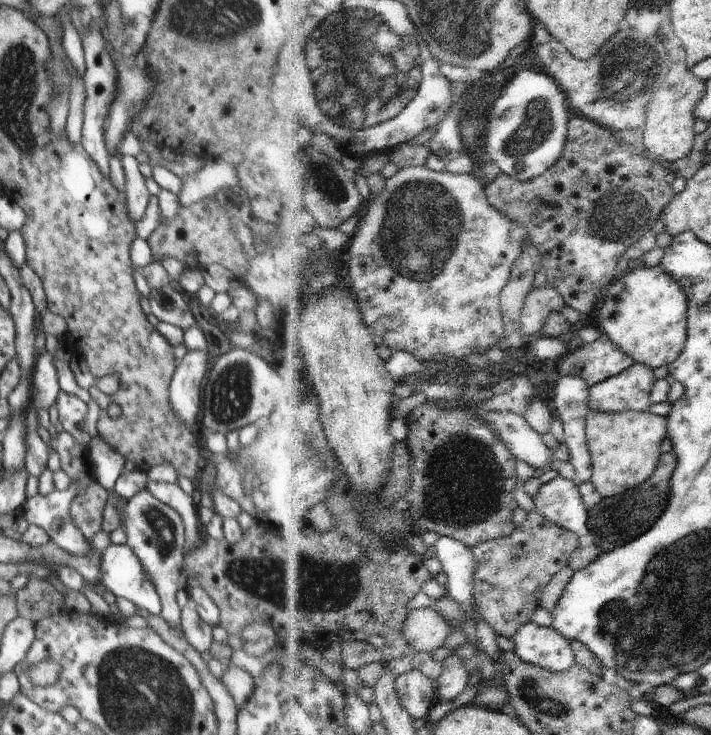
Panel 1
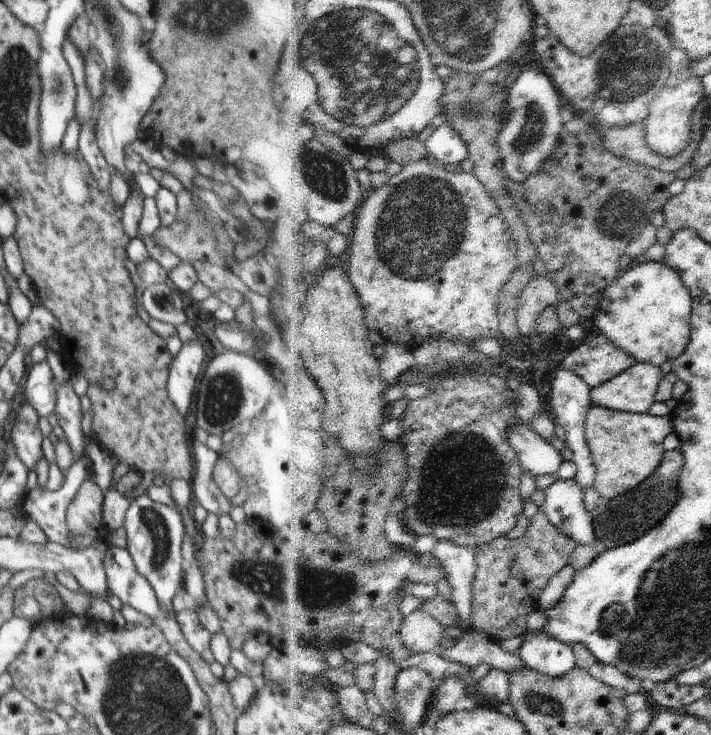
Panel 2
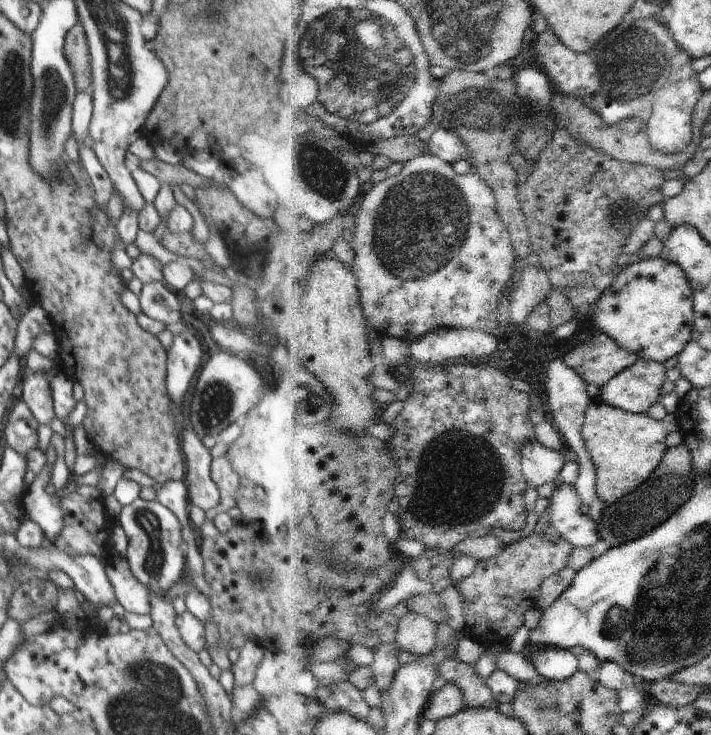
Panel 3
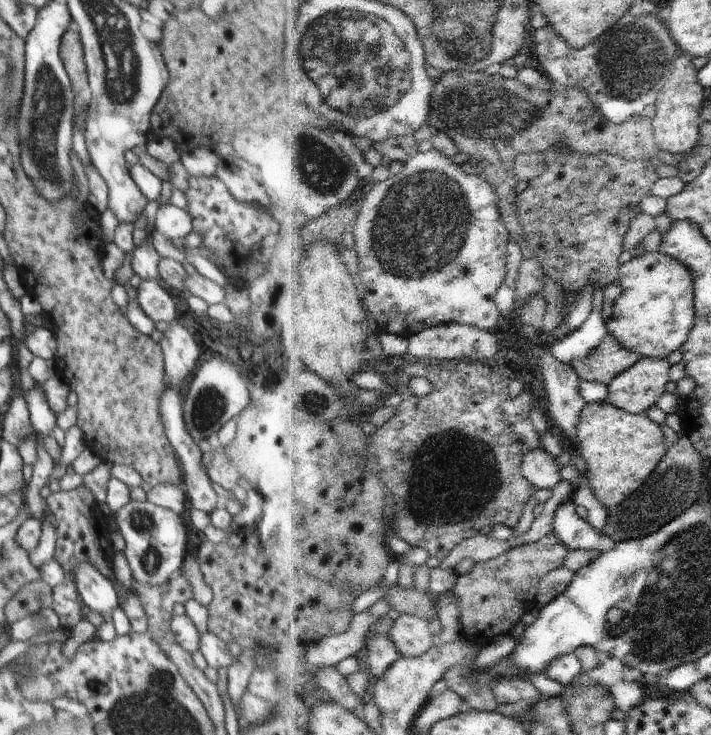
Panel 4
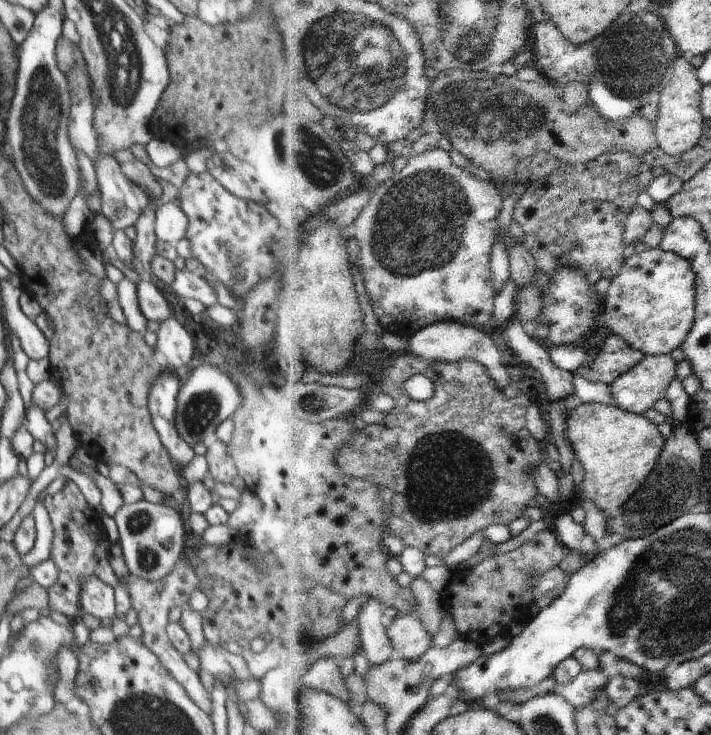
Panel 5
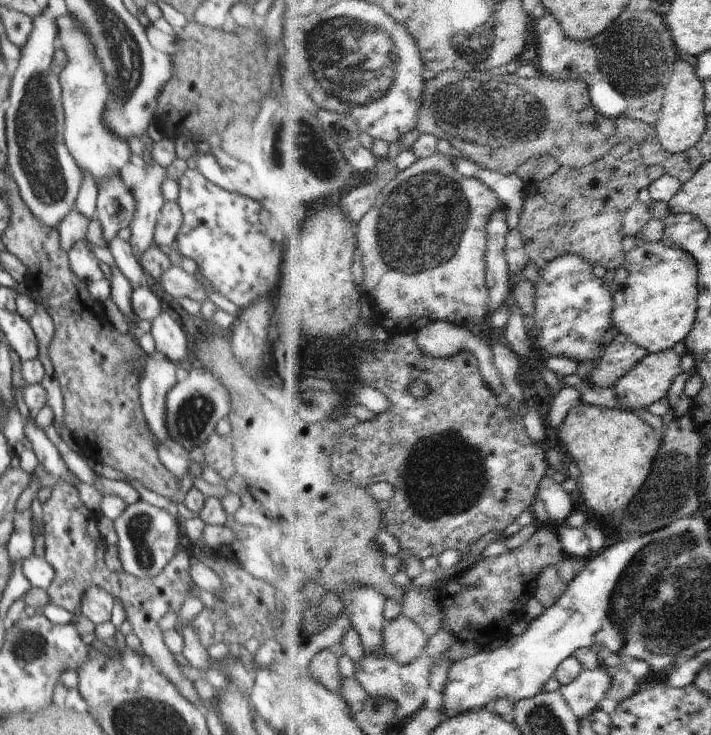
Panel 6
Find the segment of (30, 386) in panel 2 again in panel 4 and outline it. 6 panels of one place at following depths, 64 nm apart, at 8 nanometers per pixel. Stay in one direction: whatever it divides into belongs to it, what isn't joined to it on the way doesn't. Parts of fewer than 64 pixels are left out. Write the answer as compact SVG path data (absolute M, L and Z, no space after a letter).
M36 383L22 395L27 402L29 417L35 430L34 434L40 433L44 437L48 436L56 424L57 416L50 408L41 384Z

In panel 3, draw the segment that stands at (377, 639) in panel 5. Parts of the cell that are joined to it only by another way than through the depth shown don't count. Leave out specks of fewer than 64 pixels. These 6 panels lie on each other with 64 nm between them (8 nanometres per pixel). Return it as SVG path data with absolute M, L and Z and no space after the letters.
M386 643L376 649L377 657L373 664L377 687L386 693L392 688L397 672L402 666L396 643Z

